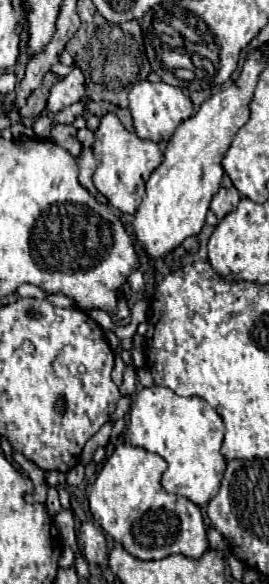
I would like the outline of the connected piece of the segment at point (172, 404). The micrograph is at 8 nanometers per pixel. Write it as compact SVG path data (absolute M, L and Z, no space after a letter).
M160 385L140 389L130 405L126 433L132 447L152 451L168 463L162 475L162 487L168 493L182 495L200 507L214 497L214 491L218 493L226 471L226 459L220 455L224 427L220 415L202 397L180 397Z

